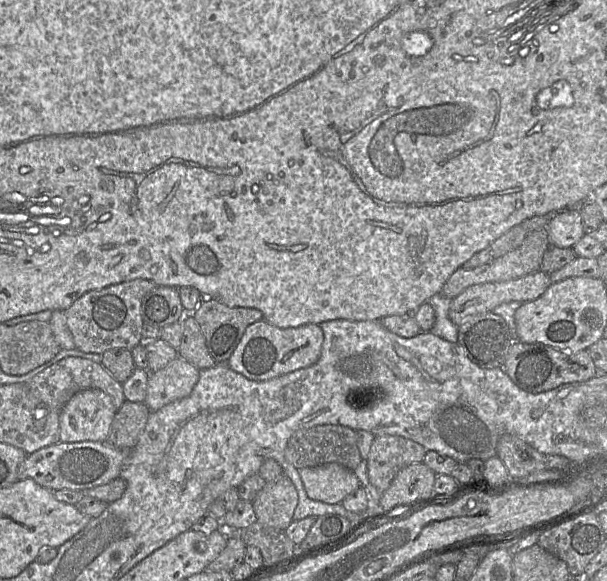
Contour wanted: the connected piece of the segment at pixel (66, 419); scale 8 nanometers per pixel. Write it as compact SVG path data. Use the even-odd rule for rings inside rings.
M99 389L77 392L60 411L60 441L106 442L117 410L111 397Z

